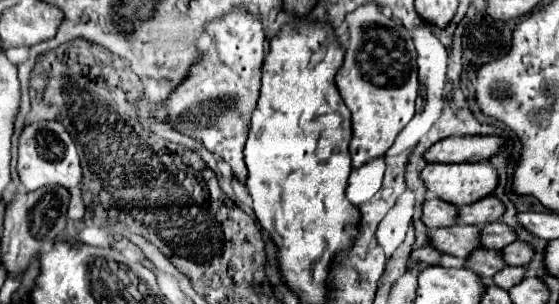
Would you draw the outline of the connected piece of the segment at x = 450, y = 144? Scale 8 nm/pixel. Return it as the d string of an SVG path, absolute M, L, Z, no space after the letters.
M448 136L432 144L424 158L426 162L480 162L502 150L504 142L498 136Z

